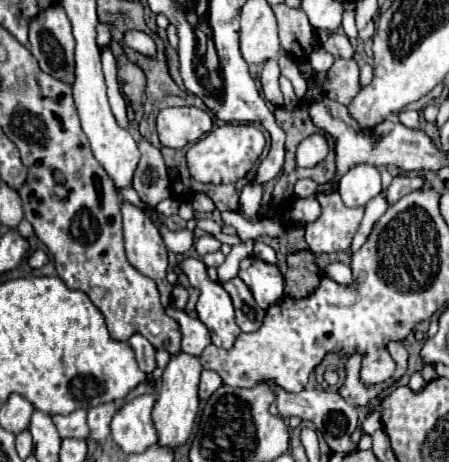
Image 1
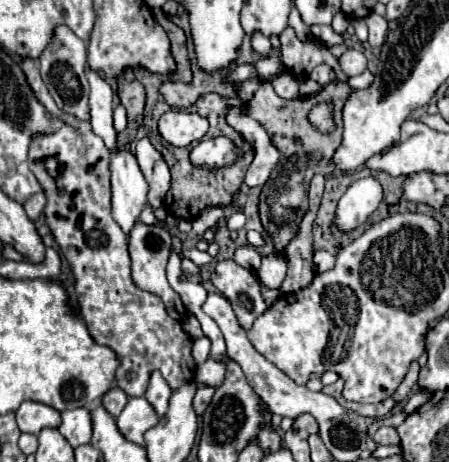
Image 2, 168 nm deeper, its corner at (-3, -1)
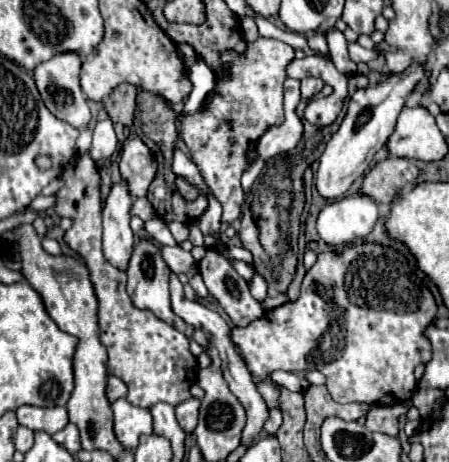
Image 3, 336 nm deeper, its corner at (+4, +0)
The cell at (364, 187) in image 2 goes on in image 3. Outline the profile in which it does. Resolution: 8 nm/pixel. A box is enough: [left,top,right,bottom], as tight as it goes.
[317,194,379,246]

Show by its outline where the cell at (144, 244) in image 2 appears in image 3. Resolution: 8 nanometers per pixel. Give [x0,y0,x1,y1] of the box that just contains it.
[127,238,193,340]

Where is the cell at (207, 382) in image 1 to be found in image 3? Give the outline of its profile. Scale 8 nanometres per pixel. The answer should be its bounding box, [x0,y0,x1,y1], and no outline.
[175,398,199,434]

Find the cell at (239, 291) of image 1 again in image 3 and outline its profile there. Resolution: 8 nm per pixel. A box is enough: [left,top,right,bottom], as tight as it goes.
[197,248,265,326]

